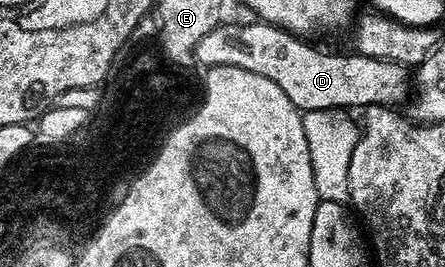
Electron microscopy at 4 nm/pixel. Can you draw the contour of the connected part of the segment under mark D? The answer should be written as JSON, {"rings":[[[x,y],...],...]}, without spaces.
{"rings":[[[250,21],[254,22],[246,22],[243,26],[220,24],[212,28],[212,32],[196,44],[194,62],[202,68],[235,66],[256,72],[256,76],[272,80],[272,84],[276,84],[276,88],[280,88],[280,92],[284,92],[284,96],[288,96],[288,100],[292,100],[302,112],[350,108],[346,106],[394,108],[399,105],[397,102],[407,101],[408,87],[412,82],[407,67],[357,52],[329,54],[326,50],[309,46],[306,43],[309,41],[273,26],[271,22]]]}

